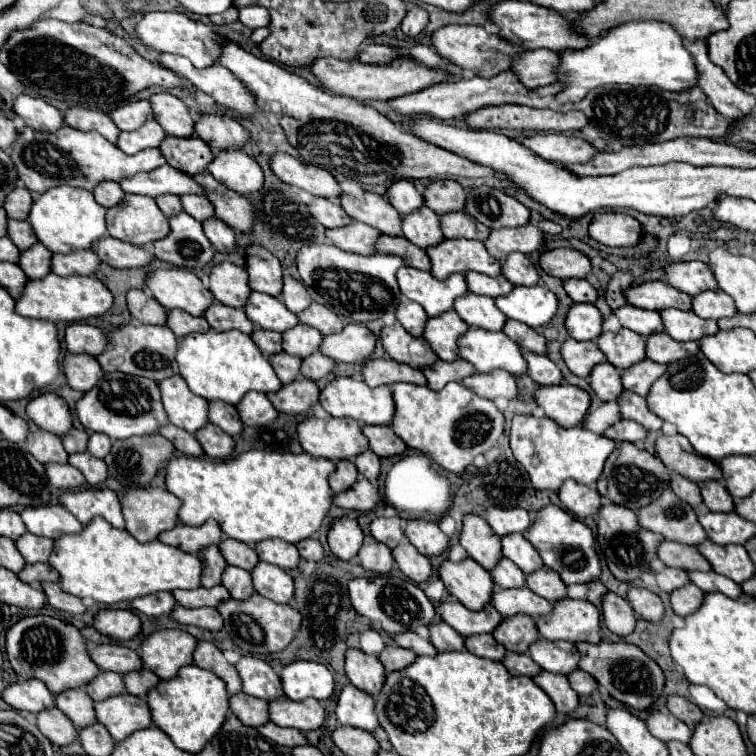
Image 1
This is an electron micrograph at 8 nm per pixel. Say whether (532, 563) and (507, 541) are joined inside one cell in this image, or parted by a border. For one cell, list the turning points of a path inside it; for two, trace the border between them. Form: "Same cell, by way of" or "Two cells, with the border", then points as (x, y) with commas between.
Same cell, by way of (520, 560)

